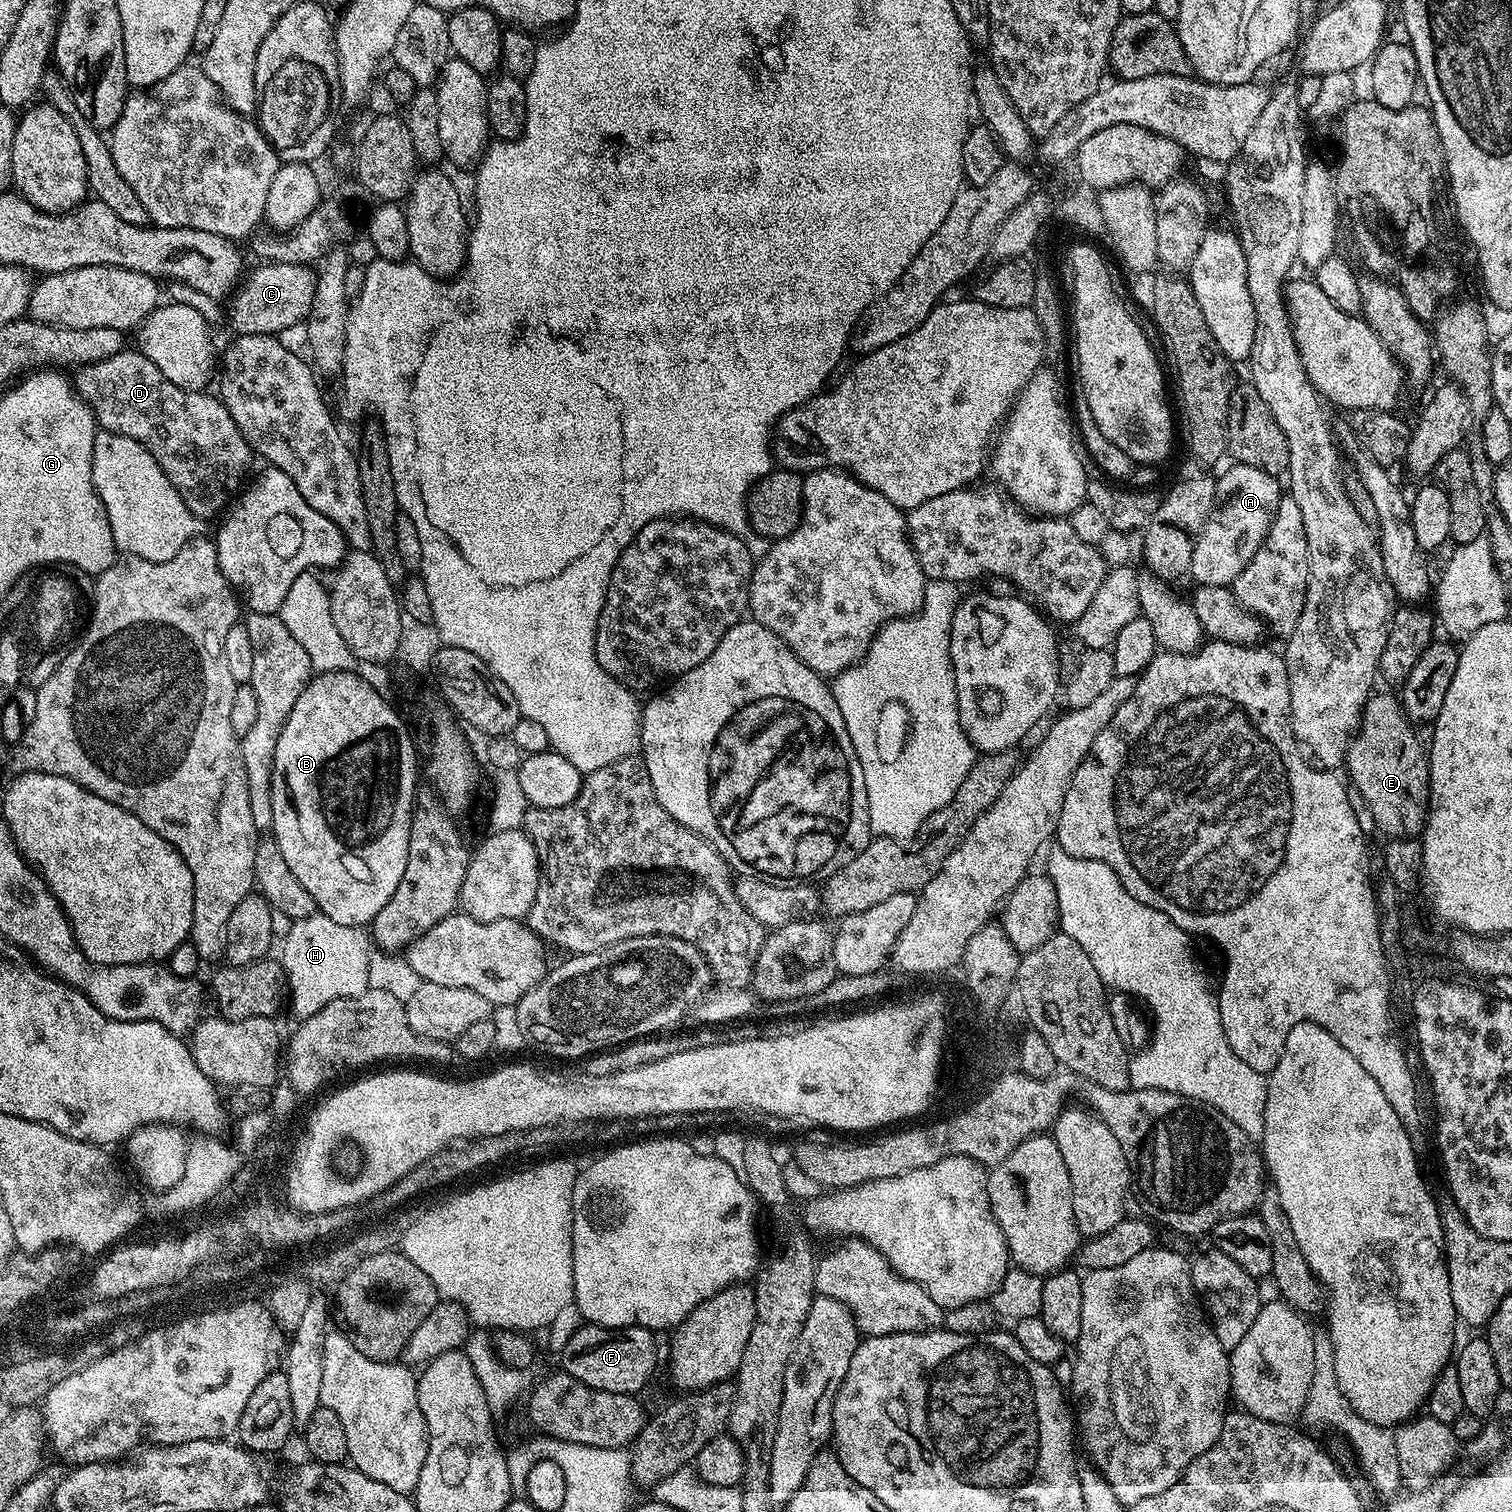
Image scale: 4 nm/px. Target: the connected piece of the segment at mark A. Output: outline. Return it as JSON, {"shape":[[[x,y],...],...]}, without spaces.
{"shape":[[[1233,463],[1231,467],[1218,476],[1218,499],[1196,536],[1190,569],[1191,579],[1194,578],[1196,584],[1232,586],[1238,574],[1242,574],[1242,570],[1251,564],[1258,546],[1262,546],[1280,505],[1282,484],[1277,477],[1245,464]]]}

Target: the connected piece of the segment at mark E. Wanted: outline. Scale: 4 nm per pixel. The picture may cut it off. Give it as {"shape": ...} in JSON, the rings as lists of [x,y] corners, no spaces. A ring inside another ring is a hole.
{"shape":[[[1369,695],[1346,757],[1347,779],[1361,791],[1376,828],[1388,838],[1416,838],[1428,820],[1428,757],[1399,699]]]}

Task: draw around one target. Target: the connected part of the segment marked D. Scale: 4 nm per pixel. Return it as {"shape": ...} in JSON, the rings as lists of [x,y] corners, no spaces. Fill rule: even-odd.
{"shape":[[[125,350],[119,352],[116,355],[112,355],[108,359],[101,360],[94,364],[85,364],[77,369],[78,376],[74,378],[74,386],[77,390],[77,395],[87,401],[91,405],[92,410],[96,416],[97,425],[103,430],[112,433],[118,433],[122,436],[130,437],[134,441],[138,441],[147,451],[149,455],[154,457],[158,462],[161,470],[166,474],[171,484],[179,492],[179,496],[184,500],[184,505],[187,506],[188,511],[197,516],[197,519],[204,520],[204,518],[210,518],[221,512],[229,505],[229,502],[233,499],[233,496],[241,489],[243,485],[243,478],[246,472],[250,468],[252,460],[254,461],[254,453],[251,447],[247,444],[245,438],[243,438],[239,426],[234,422],[234,418],[229,413],[229,410],[222,403],[221,399],[218,399],[215,395],[210,396],[207,391],[186,391],[176,384],[172,384],[163,372],[156,366],[152,359],[147,358],[138,350]]]}

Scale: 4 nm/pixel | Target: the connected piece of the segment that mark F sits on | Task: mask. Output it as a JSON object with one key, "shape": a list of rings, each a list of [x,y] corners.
{"shape":[[[585,1323],[564,1344],[563,1371],[570,1373],[579,1384],[590,1386],[594,1390],[606,1390],[614,1394],[640,1394],[648,1384],[652,1371],[656,1368],[656,1340],[647,1328],[603,1328],[601,1324]]]}

